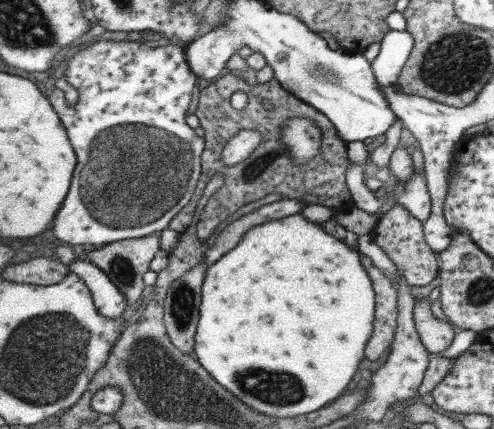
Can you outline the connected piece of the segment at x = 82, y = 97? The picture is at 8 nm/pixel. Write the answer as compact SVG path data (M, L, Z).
M107 39L88 44L81 51L74 53L72 58L65 61L65 73L62 75L66 81L78 92L79 98L75 106L69 106L65 101L65 93L56 91L49 97L55 111L59 111L59 117L71 137L71 143L75 143L75 151L79 155L79 169L75 171L71 195L67 197L67 203L63 203L63 211L59 211L59 219L55 219L54 235L67 245L103 245L126 239L144 238L163 231L174 221L175 215L191 201L199 177L201 177L201 158L206 150L206 138L201 131L193 131L193 127L187 125L185 117L191 107L197 75L191 71L187 61L186 48L179 44L171 43L164 47L149 47L139 41L116 41Z

